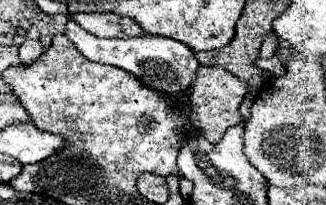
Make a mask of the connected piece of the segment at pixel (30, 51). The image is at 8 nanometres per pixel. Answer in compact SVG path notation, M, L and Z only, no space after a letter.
M26 40L22 46L20 46L20 64L34 64L38 60L38 56L42 54L42 44L40 40Z

